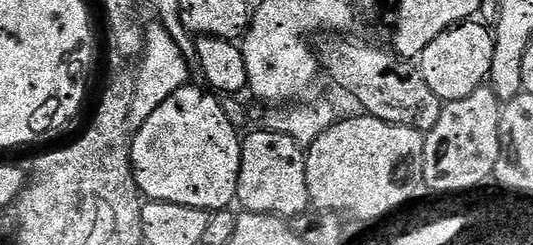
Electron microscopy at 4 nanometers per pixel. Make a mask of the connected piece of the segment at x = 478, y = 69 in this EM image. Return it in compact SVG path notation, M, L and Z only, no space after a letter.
M467 21L450 27L428 49L424 49L416 60L416 66L424 81L428 81L428 89L440 97L443 104L452 101L464 101L478 87L483 86L490 78L492 69L492 53L494 52L494 32L489 26Z

